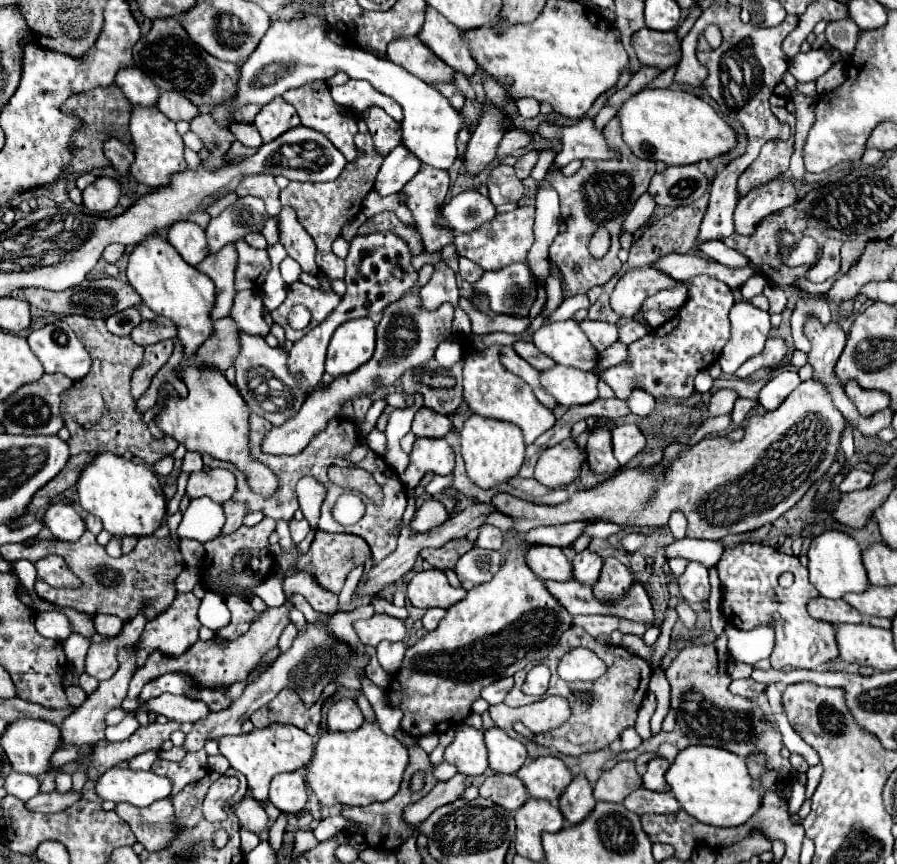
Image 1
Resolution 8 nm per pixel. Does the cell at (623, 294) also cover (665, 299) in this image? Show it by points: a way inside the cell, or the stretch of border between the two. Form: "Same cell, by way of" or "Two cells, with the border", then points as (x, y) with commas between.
Two cells, with the border (634, 319), (635, 316), (639, 315), (648, 297), (654, 296), (661, 290), (672, 288), (676, 281)

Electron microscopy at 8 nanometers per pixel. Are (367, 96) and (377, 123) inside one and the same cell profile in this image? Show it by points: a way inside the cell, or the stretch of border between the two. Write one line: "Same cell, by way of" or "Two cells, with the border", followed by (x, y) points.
Two cells, with the border (363, 114), (371, 106), (377, 105), (383, 108), (387, 114), (400, 124)

